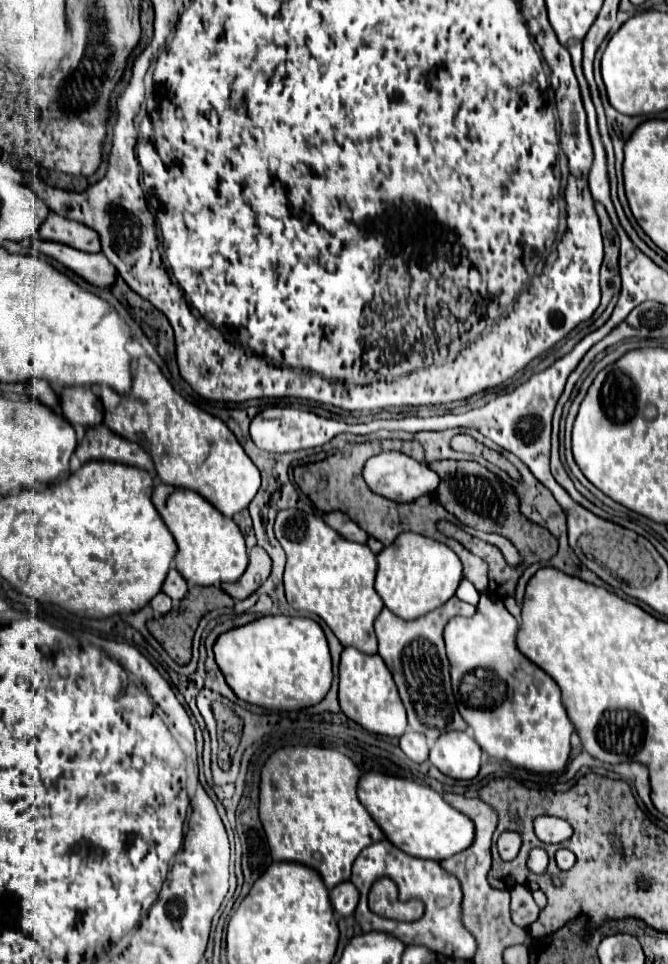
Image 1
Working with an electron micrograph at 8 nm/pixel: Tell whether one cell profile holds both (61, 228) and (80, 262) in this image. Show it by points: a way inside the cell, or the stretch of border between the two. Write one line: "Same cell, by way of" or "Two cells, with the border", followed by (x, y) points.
Two cells, with the border (38, 236), (44, 240), (70, 245), (75, 249), (79, 249), (79, 251), (86, 251), (87, 253), (102, 252)

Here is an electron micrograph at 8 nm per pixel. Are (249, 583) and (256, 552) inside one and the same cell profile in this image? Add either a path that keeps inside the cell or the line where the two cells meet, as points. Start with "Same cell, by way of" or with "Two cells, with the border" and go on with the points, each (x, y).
Same cell, by way of (255, 568)

